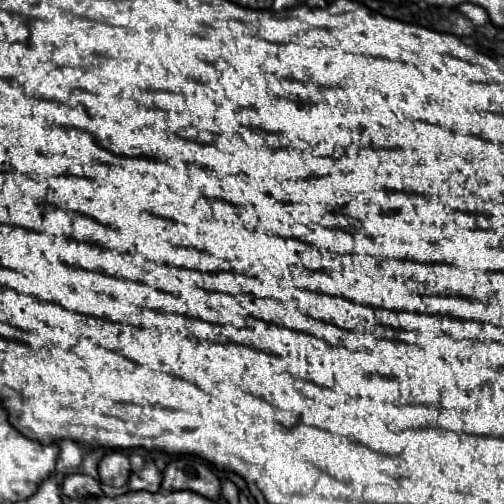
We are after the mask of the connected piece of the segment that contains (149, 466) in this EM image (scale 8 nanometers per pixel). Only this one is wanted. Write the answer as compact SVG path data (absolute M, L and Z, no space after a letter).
M147 461L145 467L131 475L129 479L129 491L149 491L157 493L161 489L161 473L157 471L153 461Z

